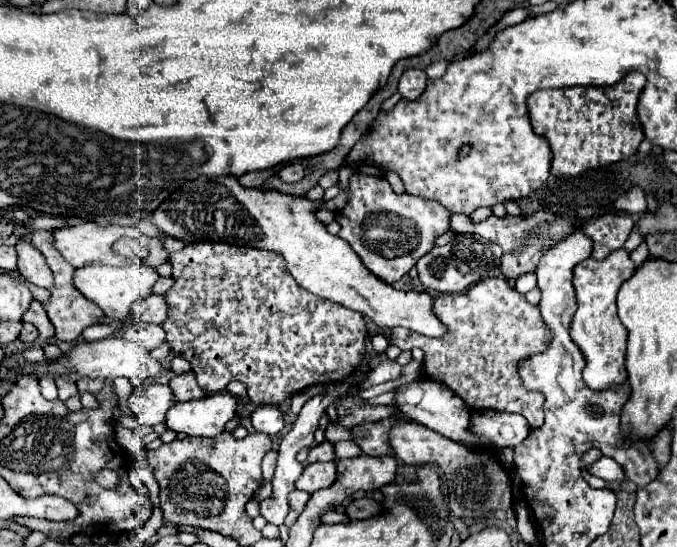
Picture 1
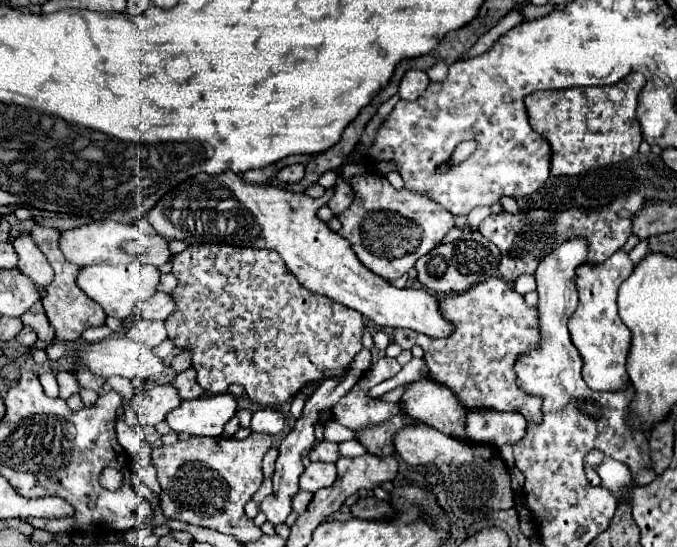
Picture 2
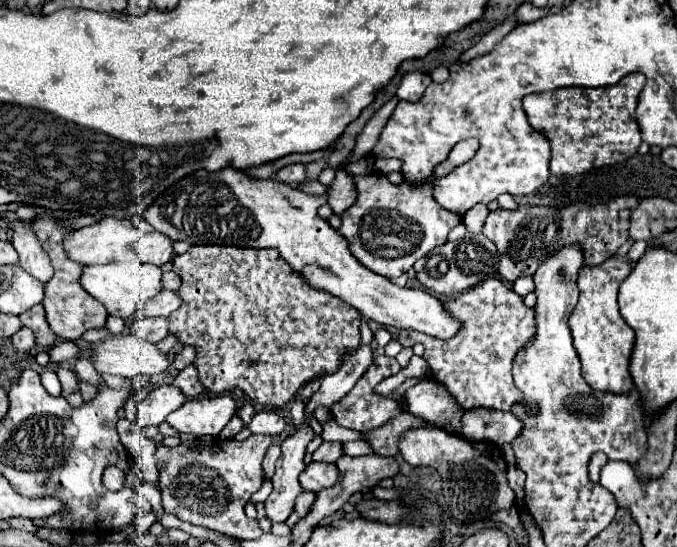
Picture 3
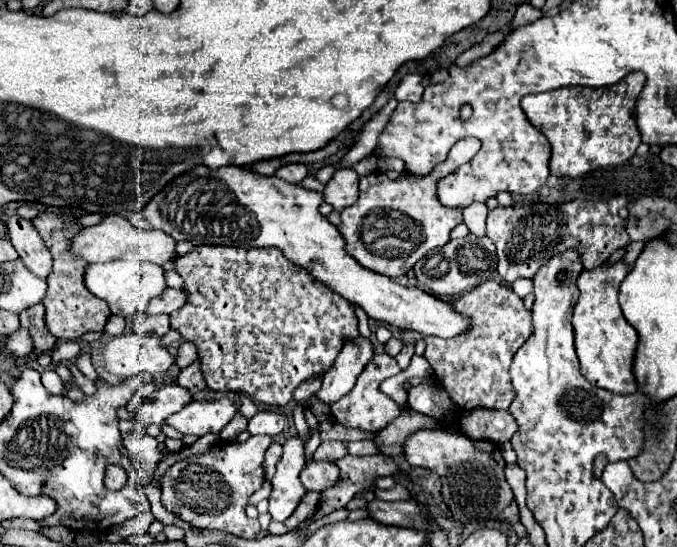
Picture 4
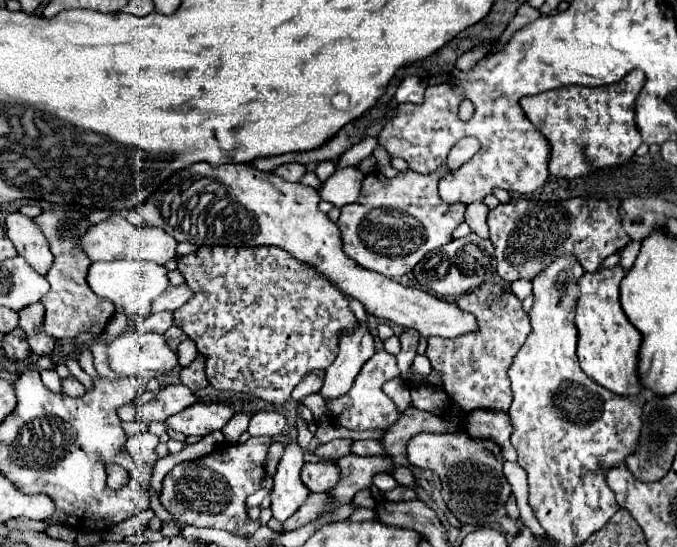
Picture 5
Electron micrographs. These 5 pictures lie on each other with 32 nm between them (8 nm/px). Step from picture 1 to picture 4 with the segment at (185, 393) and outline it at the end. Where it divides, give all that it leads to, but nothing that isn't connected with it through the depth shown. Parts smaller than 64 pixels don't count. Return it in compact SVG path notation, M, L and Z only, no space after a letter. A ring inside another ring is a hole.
M196 360L190 366L186 366L184 370L180 370L176 384L188 388L192 394L196 394L198 390L204 390L206 382L204 382L204 376L202 376L202 370L200 370L200 360Z

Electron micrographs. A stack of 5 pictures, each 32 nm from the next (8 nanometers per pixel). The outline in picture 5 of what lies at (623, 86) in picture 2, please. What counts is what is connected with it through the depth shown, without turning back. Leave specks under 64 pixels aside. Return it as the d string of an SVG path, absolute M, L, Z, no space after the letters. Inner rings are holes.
M632 70L610 86L562 86L520 100L528 120L550 142L550 174L574 180L600 168L624 164L642 144L634 122L634 102L644 84L644 72Z

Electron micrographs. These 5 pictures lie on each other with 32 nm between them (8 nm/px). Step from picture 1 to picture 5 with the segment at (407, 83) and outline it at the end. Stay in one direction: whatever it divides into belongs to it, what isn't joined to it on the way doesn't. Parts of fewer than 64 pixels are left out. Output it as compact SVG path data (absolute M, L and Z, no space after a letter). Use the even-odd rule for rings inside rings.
M408 76L400 88L396 90L396 102L404 104L404 102L412 102L412 104L422 104L424 102L424 92L428 88L428 82L418 78L418 76Z

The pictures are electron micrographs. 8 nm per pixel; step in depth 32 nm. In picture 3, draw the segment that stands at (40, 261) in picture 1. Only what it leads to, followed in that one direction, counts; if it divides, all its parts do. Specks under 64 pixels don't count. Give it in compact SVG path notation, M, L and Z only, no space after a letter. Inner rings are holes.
M18 218L10 222L10 228L12 228L12 246L20 256L20 266L28 274L36 276L40 282L46 284L52 276L52 264L40 240L36 240L36 232L28 222Z

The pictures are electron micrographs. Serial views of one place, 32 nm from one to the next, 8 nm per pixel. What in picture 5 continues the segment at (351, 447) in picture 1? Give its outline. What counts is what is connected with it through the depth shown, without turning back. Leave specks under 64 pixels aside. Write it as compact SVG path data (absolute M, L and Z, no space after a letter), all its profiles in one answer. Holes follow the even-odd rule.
M358 440L352 448L354 454L360 454L360 456L388 456L384 452L384 444L380 440Z

